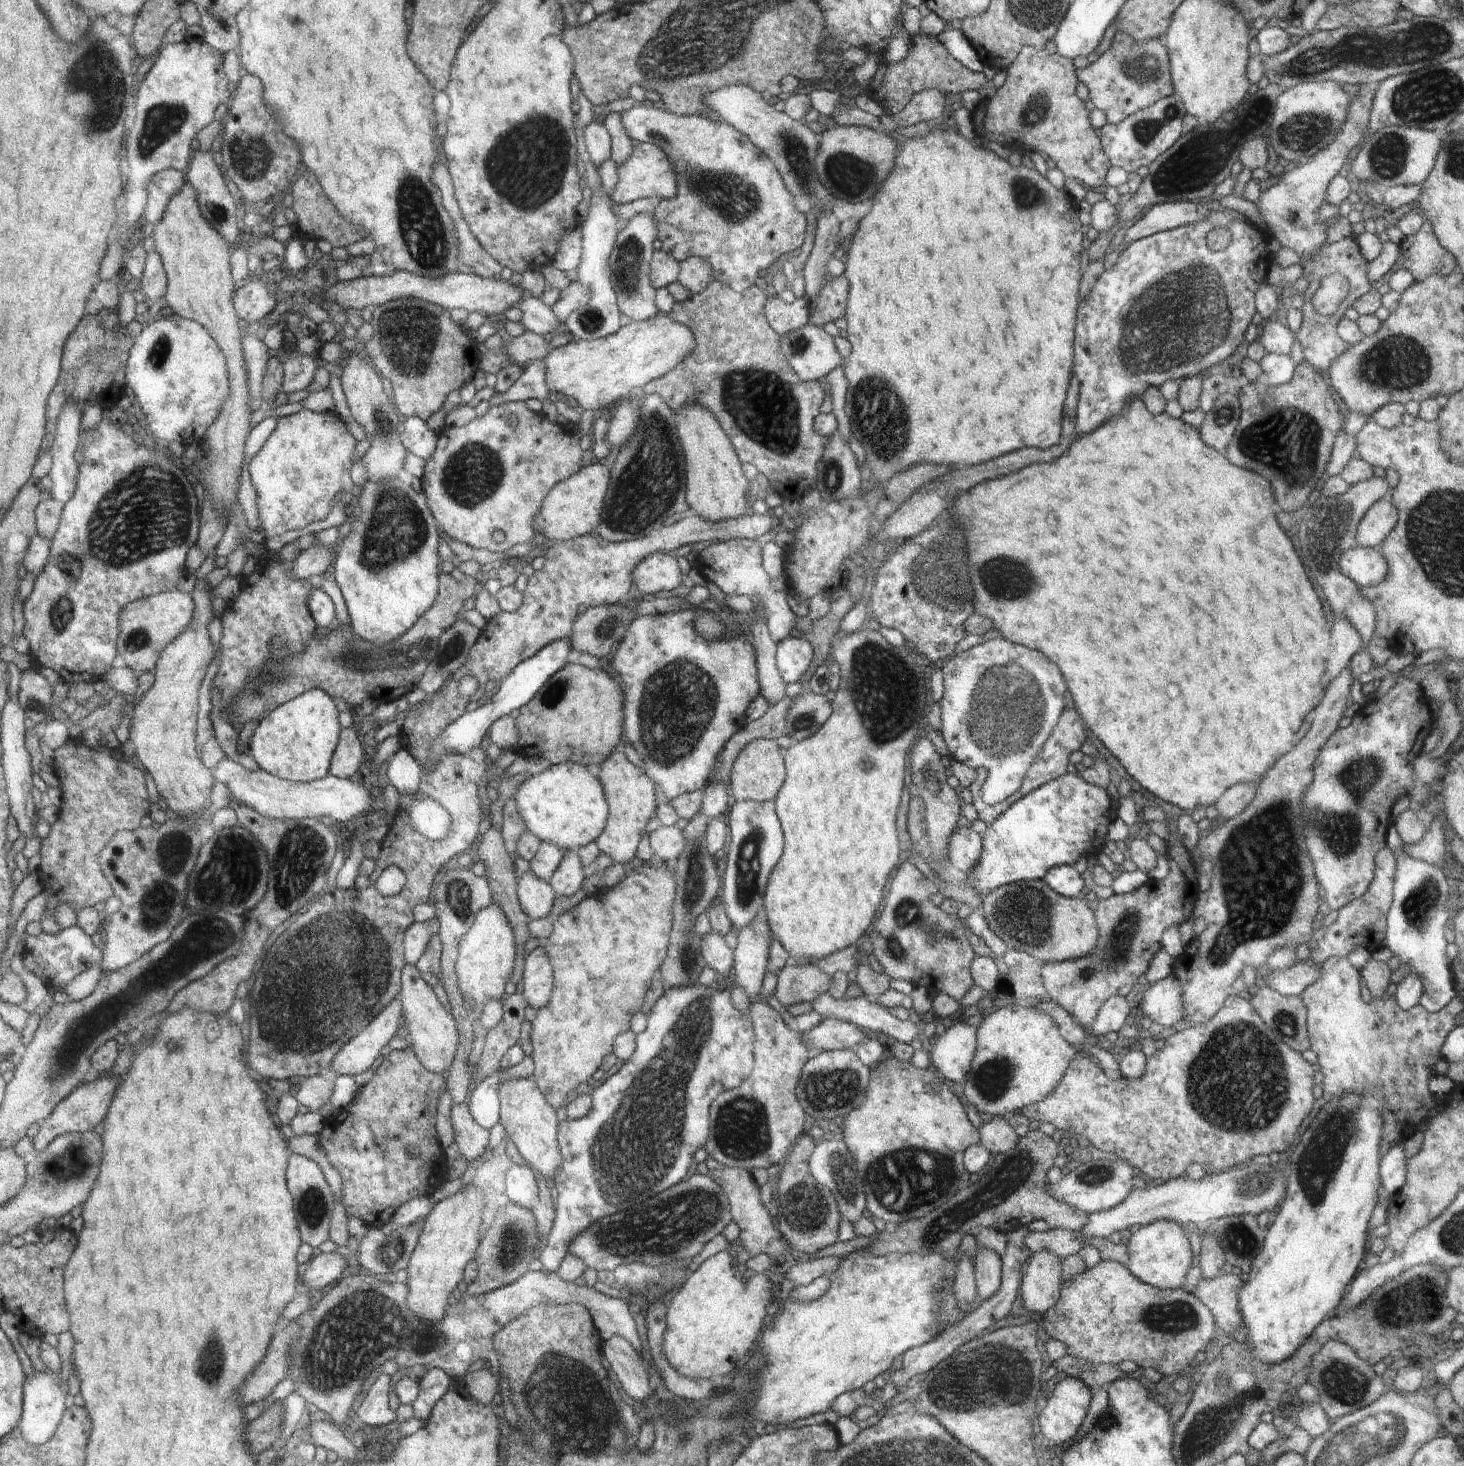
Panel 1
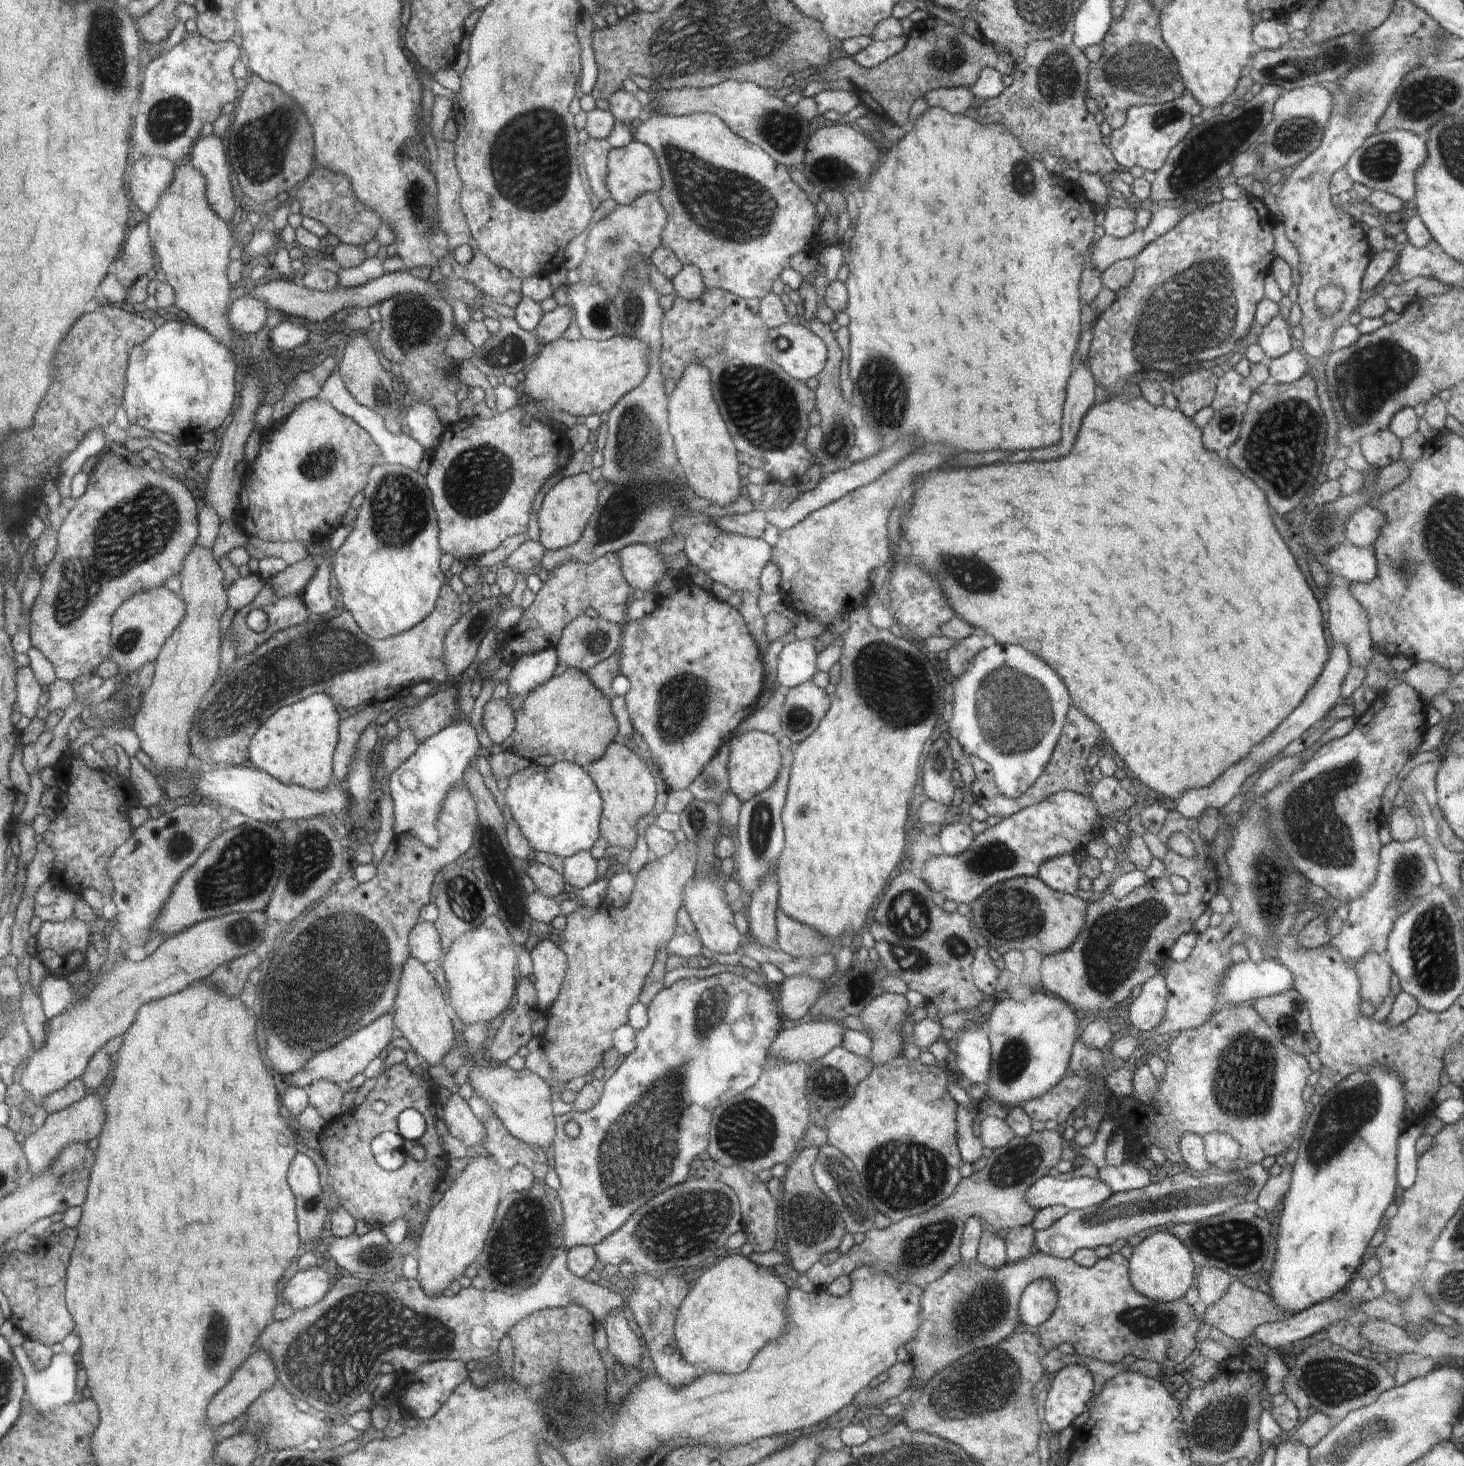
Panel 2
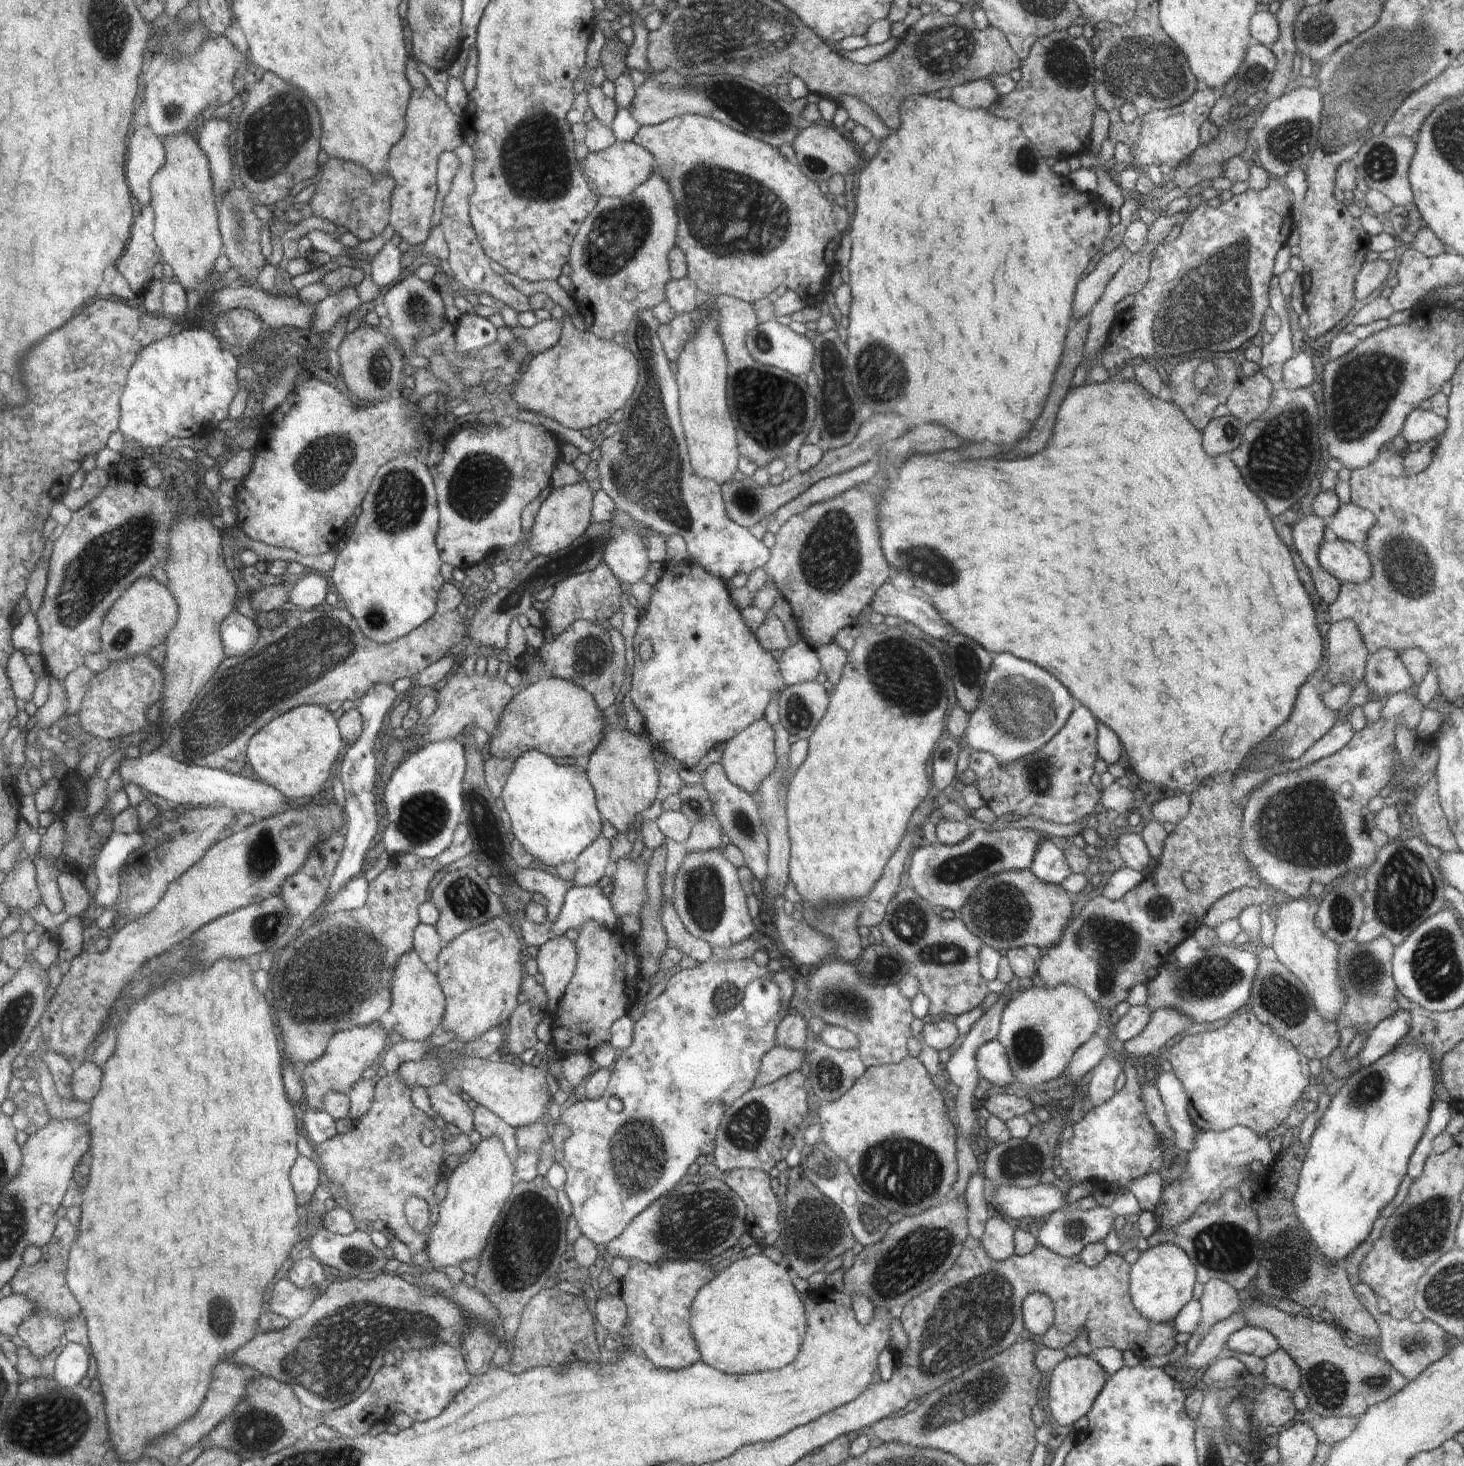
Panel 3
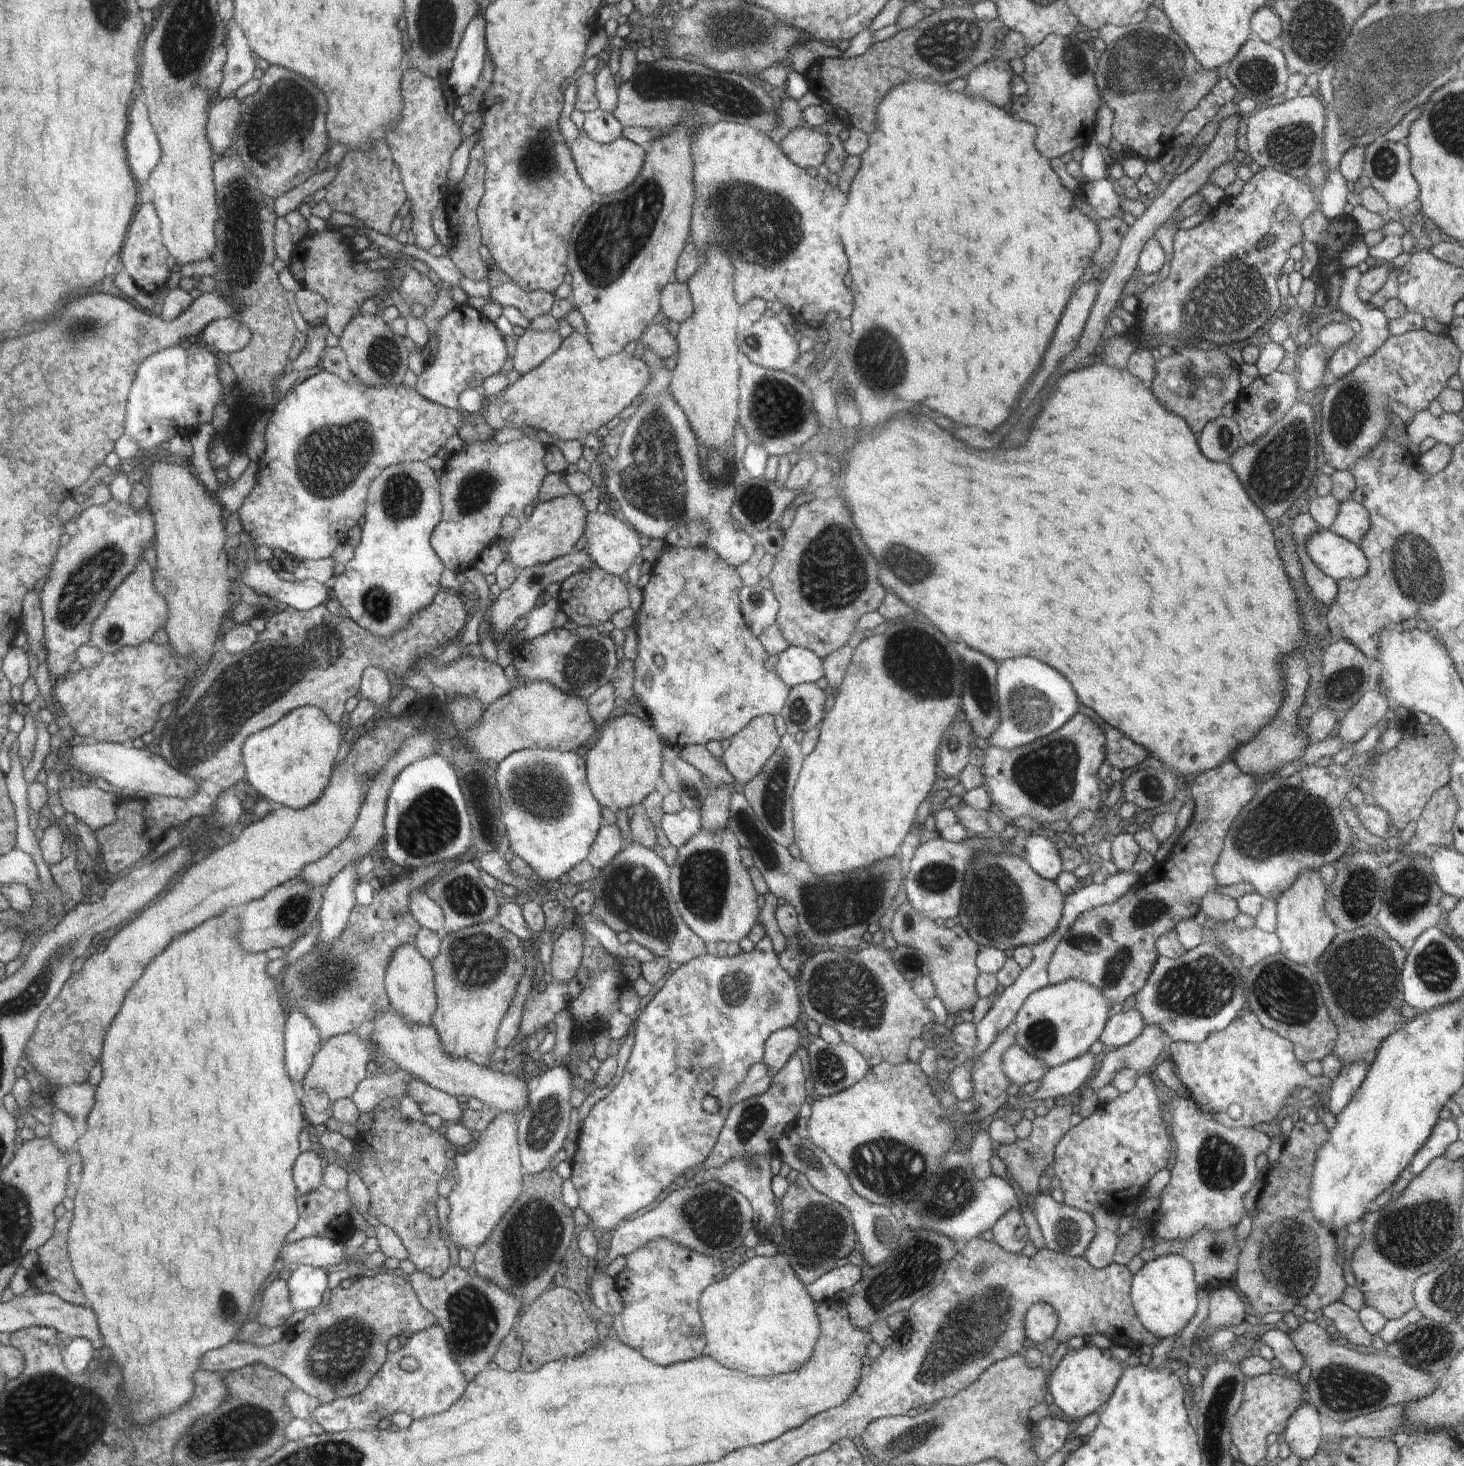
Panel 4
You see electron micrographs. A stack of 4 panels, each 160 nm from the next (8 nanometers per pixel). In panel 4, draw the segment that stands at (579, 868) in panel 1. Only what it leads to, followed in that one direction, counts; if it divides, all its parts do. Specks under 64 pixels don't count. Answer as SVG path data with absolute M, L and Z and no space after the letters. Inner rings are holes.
M604 821L598 832L598 838L591 844L591 851L586 861L593 866L594 872L598 872L610 863L620 850L622 850L622 836L620 836L618 825Z

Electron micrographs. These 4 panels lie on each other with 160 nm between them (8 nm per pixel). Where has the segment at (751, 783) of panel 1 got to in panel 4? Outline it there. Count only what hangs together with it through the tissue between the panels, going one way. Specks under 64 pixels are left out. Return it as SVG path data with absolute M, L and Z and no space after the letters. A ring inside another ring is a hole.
M760 715L731 738L722 761L734 780L750 782L776 752L778 740L772 715Z

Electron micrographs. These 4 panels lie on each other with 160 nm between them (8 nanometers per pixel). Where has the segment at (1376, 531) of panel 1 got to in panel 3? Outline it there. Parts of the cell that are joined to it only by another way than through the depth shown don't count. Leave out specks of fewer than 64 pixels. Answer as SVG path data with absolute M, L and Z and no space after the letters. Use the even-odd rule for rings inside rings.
M1341 504L1336 515L1332 517L1330 530L1338 539L1364 547L1374 524L1376 520L1372 512L1356 504Z

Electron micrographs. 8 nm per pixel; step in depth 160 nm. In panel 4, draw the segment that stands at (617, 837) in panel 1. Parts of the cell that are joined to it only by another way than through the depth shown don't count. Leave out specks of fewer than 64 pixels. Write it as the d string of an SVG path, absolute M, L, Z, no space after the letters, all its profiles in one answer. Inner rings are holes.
M625 713L608 719L599 728L598 736L586 746L584 754L586 779L599 804L616 810L641 802L656 788L662 766L662 744L653 726L646 726L636 715Z

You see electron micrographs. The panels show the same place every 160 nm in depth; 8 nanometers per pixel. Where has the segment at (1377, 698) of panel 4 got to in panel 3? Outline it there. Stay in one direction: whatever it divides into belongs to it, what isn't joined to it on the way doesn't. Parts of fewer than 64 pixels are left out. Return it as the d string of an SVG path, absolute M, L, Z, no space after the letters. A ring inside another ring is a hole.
M1380 650L1370 653L1365 666L1366 686L1374 692L1374 698L1385 700L1399 691L1413 691L1415 682L1396 650ZM1348 718L1340 720L1337 724L1334 724L1332 729L1326 732L1316 744L1312 744L1312 746L1298 758L1300 768L1303 769L1322 758L1331 756L1334 752L1338 752L1344 744L1350 742L1350 738L1352 738L1354 734L1354 729Z

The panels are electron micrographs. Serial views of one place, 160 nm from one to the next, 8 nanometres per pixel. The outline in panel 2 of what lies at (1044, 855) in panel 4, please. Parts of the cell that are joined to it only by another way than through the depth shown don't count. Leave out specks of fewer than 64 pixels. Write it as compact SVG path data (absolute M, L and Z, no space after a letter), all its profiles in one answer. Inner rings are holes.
M1068 853L1047 860L1040 866L1038 877L1053 889L1074 895L1078 888L1078 880L1080 880L1080 870L1078 870L1072 854Z

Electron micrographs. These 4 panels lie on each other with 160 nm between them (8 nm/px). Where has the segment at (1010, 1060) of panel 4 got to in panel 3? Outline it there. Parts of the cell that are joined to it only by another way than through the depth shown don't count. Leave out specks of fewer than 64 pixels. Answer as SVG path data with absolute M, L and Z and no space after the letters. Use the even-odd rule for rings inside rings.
M996 1039L978 1046L976 1070L978 1076L987 1080L992 1086L1004 1087L1016 1080L1010 1062L1006 1058L1006 1050Z

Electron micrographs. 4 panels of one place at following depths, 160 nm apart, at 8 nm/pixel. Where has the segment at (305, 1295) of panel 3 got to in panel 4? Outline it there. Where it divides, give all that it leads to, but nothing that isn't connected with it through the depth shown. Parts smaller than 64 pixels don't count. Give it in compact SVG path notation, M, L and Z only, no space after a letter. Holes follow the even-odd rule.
M280 1278L274 1280L260 1296L255 1319L262 1326L273 1329L284 1325L295 1311L289 1284L286 1279Z

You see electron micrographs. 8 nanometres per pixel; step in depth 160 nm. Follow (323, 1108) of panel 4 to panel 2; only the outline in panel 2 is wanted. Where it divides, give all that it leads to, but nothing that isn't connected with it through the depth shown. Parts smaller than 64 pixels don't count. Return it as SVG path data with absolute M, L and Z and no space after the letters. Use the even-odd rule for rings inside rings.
M392 1012L379 1016L374 1023L368 1024L362 1031L356 1031L354 1035L350 1035L342 1042L329 1046L324 1051L320 1051L310 1062L306 1063L304 1068L286 1076L286 1082L302 1087L305 1090L310 1088L313 1082L320 1079L332 1081L337 1085L339 1082L350 1082L356 1074L363 1073L364 1068L390 1044L392 1034L394 1034L394 1023L395 1020Z

